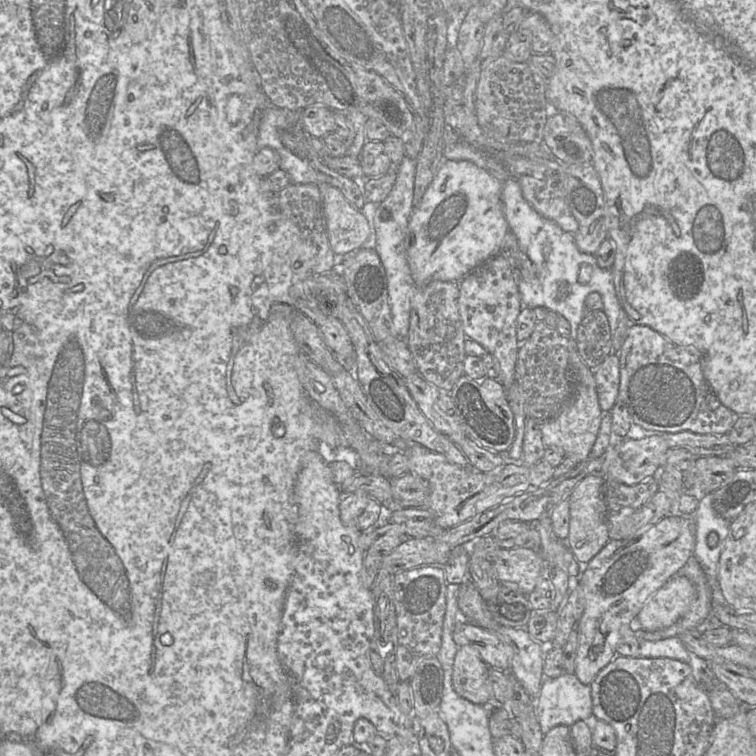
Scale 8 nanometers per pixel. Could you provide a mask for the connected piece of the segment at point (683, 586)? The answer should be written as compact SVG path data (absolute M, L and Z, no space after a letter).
M673 576L643 606L635 620L639 629L652 632L679 621L696 598L696 589L684 576Z

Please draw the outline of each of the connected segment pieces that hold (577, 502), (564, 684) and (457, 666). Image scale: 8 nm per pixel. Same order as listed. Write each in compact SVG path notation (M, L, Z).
M588 475L571 491L569 496L569 548L579 563L588 564L607 544L606 506L603 497L604 478Z
M575 674L544 678L535 711L543 735L558 725L571 727L593 714L591 687L581 683Z
M459 647L453 664L454 690L474 704L486 704L491 699L488 670L489 666L474 648Z

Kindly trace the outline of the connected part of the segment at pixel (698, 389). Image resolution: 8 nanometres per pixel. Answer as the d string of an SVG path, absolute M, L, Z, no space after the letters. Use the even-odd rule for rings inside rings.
M631 325L628 329L628 335L618 352L619 355L619 371L620 371L620 383L618 400L625 404L628 412L631 416L633 423L640 425L641 427L648 430L655 430L661 432L680 432L680 431L691 431L697 434L727 434L733 426L737 413L727 407L717 394L714 392L710 382L708 381L704 370L703 370L703 359L702 355L692 346L683 346L673 342L672 340L664 337L659 332L655 331L649 326L644 325Z

